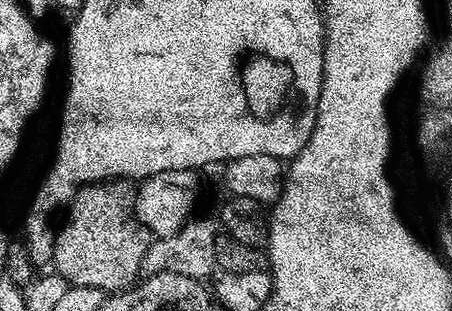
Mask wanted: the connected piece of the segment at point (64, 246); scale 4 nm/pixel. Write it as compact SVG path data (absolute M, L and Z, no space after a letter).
M93 183L77 189L70 198L64 217L64 226L56 233L56 242L50 245L50 261L69 286L81 285L105 291L120 291L137 280L144 252L149 242L136 219L136 214L112 190L108 183Z

